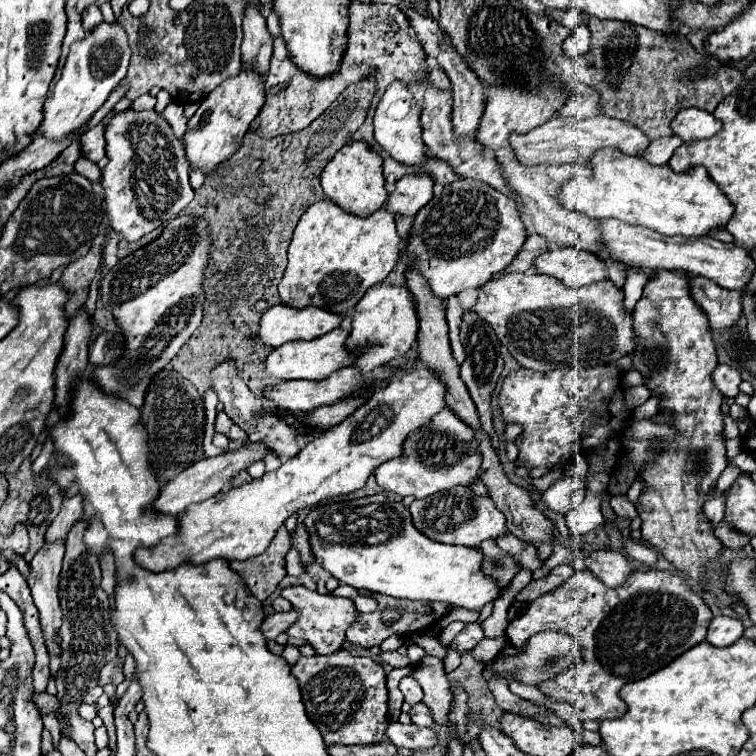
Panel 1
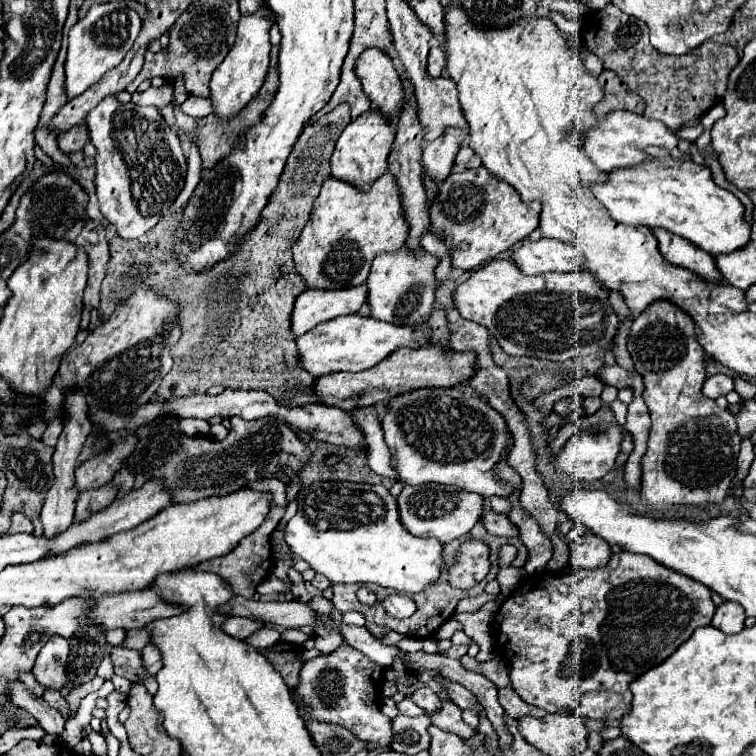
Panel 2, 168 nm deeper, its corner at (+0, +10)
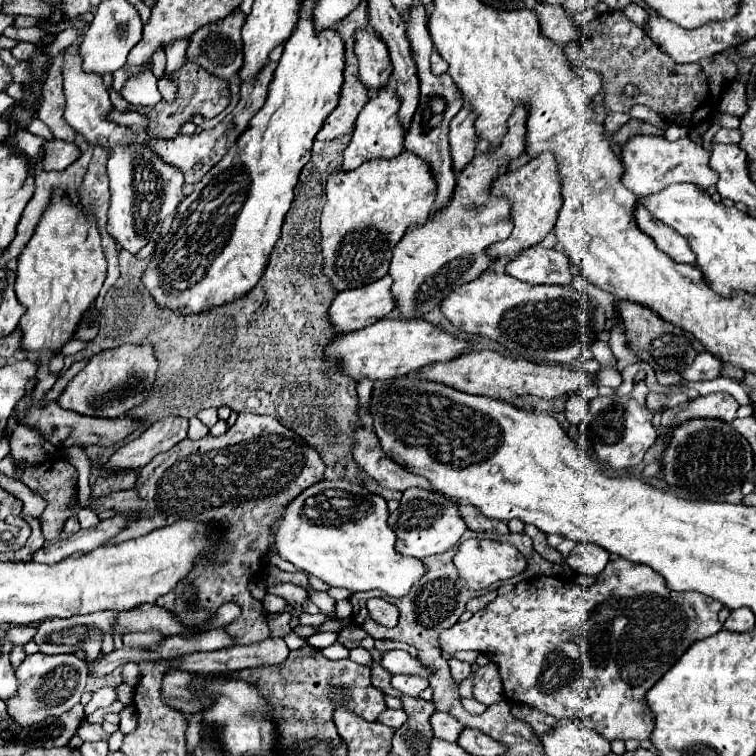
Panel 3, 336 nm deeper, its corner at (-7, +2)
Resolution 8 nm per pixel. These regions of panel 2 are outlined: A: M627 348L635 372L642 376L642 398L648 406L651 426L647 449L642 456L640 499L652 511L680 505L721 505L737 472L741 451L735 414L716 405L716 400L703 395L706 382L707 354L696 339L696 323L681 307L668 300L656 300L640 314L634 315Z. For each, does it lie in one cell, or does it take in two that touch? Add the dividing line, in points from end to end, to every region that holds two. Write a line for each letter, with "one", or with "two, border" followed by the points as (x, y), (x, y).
A: one

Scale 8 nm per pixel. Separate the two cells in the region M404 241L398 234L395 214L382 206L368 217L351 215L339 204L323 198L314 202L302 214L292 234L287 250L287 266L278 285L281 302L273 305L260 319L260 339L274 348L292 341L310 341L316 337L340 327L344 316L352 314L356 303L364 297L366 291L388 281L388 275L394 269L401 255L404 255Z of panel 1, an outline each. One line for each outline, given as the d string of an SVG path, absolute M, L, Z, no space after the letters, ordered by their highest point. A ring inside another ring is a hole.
M330 199L314 202L302 214L292 234L286 270L278 285L281 302L296 309L314 305L340 315L350 315L370 287L388 281L389 273L404 255L404 243L397 231L395 214L387 211L385 206L368 217L359 217L344 211Z
M280 302L260 319L260 339L274 348L292 341L310 341L340 327L345 315L324 308L289 307Z

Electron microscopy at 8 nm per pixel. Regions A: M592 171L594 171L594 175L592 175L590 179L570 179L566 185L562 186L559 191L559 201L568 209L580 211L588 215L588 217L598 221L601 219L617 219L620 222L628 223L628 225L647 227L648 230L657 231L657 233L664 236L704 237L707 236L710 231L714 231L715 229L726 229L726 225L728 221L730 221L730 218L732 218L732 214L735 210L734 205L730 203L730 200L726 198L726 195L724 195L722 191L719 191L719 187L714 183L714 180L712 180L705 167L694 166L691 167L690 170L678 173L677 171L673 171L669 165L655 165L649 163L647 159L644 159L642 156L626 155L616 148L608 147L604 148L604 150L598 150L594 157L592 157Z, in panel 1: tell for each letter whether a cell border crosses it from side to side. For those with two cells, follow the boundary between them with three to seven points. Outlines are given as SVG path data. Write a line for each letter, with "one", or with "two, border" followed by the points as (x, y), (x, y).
A: one

